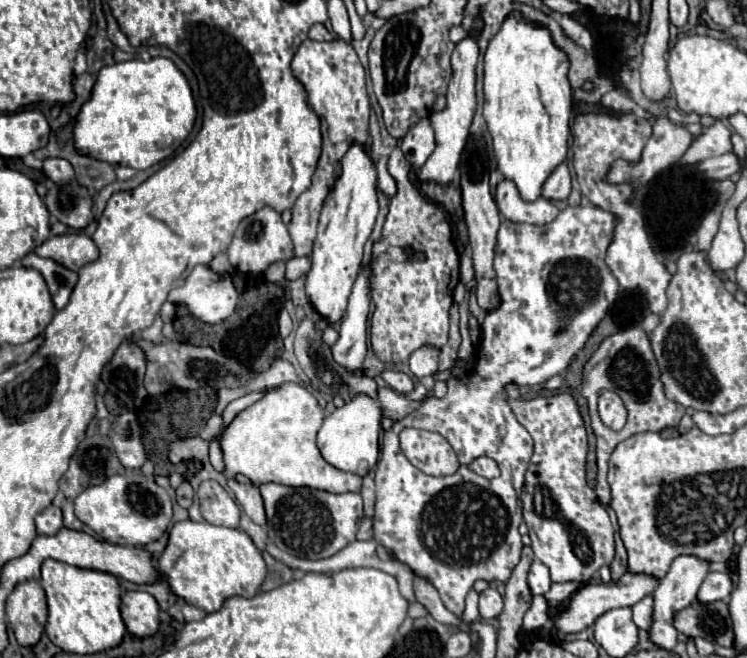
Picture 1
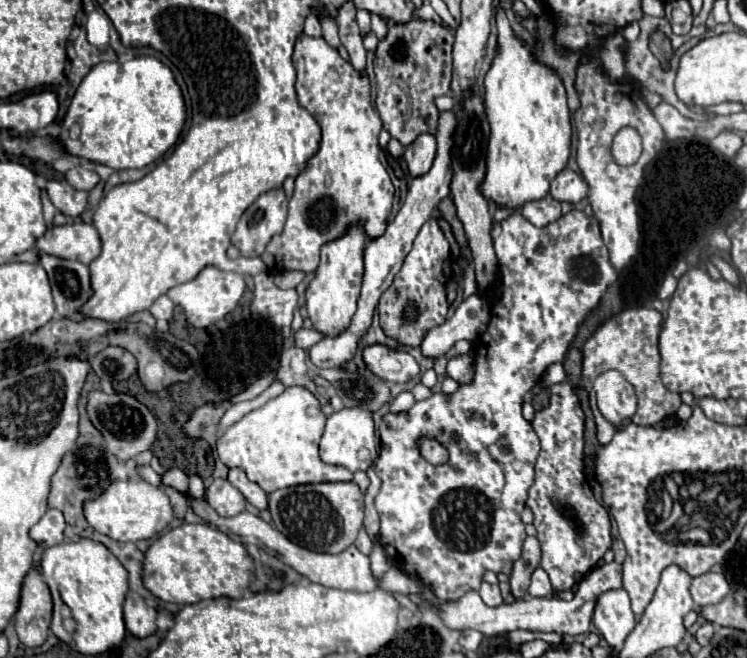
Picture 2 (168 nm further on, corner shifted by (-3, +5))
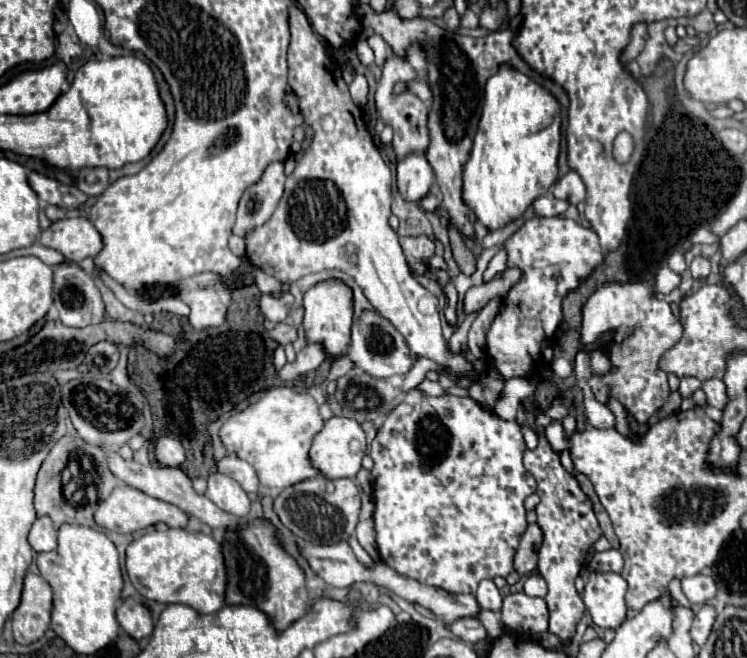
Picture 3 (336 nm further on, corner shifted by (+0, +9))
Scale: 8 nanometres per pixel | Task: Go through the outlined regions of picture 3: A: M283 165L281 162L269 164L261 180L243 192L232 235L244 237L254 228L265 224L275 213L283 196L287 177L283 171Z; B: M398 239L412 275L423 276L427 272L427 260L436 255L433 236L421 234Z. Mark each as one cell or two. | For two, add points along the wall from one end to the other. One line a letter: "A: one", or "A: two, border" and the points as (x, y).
A: one
B: one

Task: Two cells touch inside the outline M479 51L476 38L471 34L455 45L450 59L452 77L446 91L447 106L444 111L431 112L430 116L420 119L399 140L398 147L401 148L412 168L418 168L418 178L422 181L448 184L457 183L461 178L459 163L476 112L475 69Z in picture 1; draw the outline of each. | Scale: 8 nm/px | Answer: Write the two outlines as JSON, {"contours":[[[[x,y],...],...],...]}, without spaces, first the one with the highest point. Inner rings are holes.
{"contours":[[[[473,35],[466,36],[454,47],[450,59],[452,66],[452,77],[446,91],[446,107],[444,111],[431,112],[430,118],[434,130],[436,147],[433,153],[425,161],[421,168],[418,168],[418,178],[422,181],[435,182],[439,184],[457,183],[460,180],[461,169],[459,167],[463,148],[470,136],[470,125],[473,115],[476,112],[475,74],[479,48],[476,38]]],[[[430,116],[411,126],[398,143],[412,168],[421,168],[436,147]]]]}

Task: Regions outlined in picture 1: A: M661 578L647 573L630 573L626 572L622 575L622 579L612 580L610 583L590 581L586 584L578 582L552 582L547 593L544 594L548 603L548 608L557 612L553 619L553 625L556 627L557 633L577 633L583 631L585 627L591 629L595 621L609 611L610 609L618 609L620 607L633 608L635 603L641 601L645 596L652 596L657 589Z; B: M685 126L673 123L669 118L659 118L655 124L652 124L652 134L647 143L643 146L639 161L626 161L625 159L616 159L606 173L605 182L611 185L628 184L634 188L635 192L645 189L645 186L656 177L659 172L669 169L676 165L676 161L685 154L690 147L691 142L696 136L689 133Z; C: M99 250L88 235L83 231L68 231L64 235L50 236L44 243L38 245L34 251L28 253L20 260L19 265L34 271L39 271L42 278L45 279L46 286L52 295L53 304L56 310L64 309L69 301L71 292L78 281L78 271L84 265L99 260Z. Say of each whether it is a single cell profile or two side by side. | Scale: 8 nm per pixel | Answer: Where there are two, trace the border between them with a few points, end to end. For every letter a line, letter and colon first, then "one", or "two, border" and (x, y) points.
A: two, border (582, 584), (567, 603), (556, 611)
B: one
C: two, border (33, 252), (40, 256), (51, 258), (70, 270), (77, 272)

